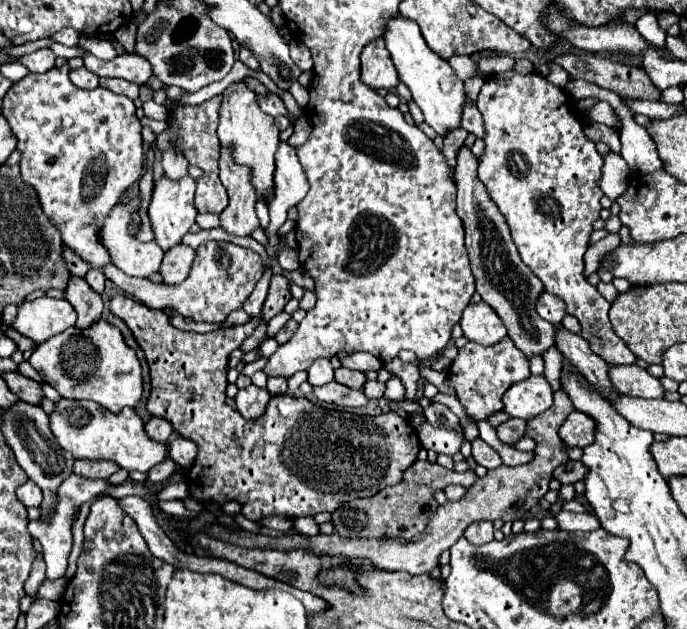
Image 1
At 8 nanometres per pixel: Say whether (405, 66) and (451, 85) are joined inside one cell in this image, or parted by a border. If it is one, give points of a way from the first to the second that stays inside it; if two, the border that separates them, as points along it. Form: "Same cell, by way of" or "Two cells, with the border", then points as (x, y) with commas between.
Same cell, by way of (432, 75)

